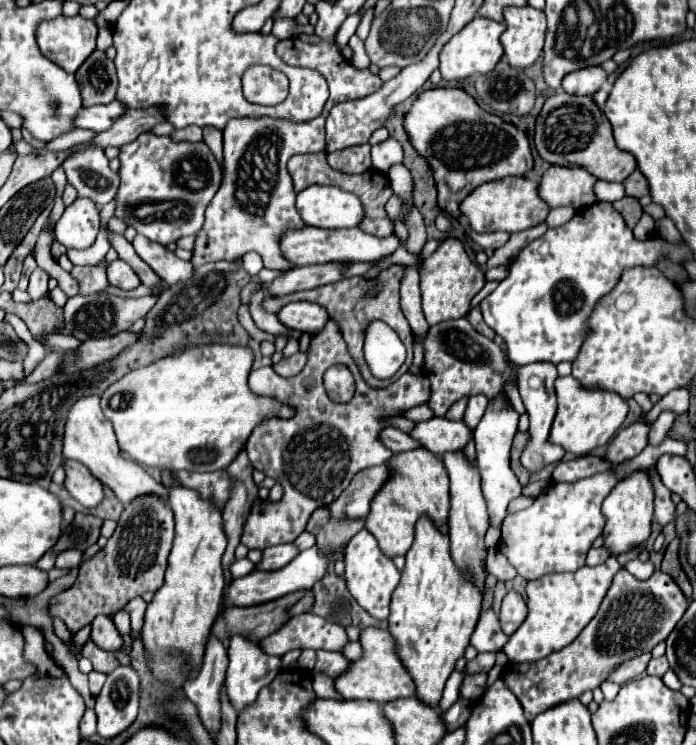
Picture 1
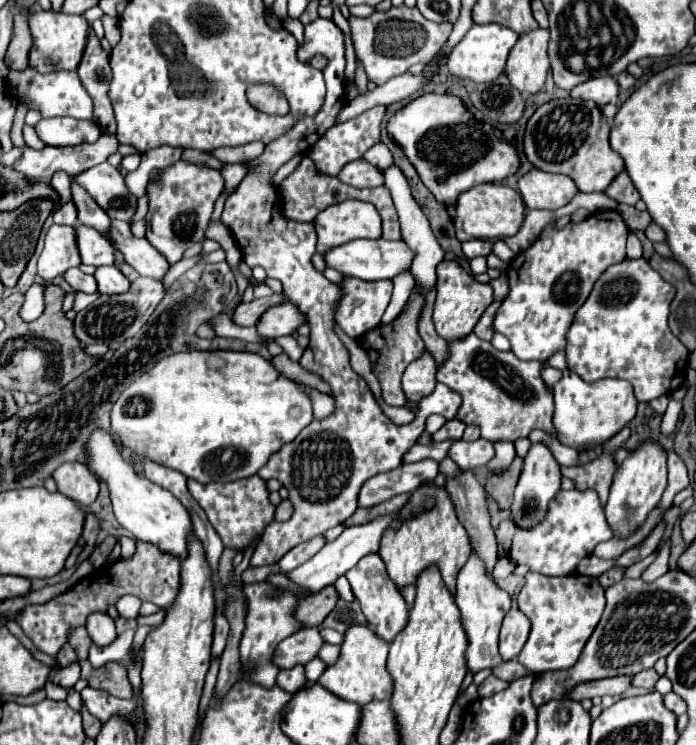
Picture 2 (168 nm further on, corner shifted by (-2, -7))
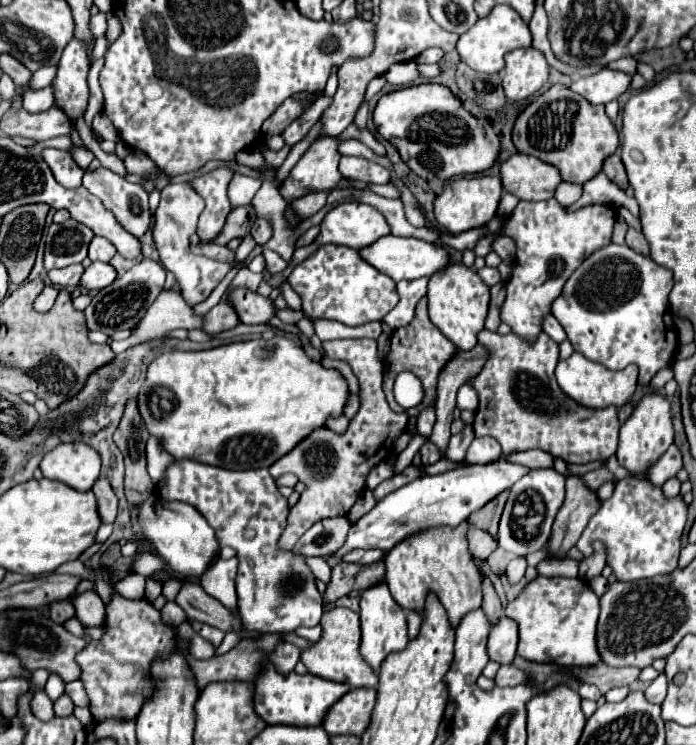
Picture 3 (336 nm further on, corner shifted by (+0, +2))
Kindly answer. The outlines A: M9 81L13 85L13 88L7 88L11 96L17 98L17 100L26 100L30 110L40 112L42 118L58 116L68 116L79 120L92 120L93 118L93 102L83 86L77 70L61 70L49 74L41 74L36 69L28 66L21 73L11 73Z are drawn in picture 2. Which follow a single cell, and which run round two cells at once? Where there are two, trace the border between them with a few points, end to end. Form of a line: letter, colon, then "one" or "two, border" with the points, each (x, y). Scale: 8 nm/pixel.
A: one

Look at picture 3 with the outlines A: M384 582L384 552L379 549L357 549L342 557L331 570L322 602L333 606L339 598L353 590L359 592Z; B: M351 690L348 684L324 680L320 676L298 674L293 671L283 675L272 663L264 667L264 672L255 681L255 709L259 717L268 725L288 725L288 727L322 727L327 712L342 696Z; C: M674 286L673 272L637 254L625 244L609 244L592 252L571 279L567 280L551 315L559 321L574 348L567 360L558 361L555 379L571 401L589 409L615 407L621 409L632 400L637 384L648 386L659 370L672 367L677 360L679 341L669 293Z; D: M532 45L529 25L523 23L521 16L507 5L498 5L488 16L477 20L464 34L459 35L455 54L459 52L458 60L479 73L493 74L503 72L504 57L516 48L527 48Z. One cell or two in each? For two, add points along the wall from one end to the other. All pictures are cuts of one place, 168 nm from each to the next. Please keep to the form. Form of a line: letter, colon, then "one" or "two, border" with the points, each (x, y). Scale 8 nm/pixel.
A: two, border (383, 559), (381, 558), (377, 562), (365, 565), (342, 561)
B: one
C: two, border (574, 352), (579, 351), (609, 369), (622, 369), (633, 364), (637, 368), (638, 383)
D: one

